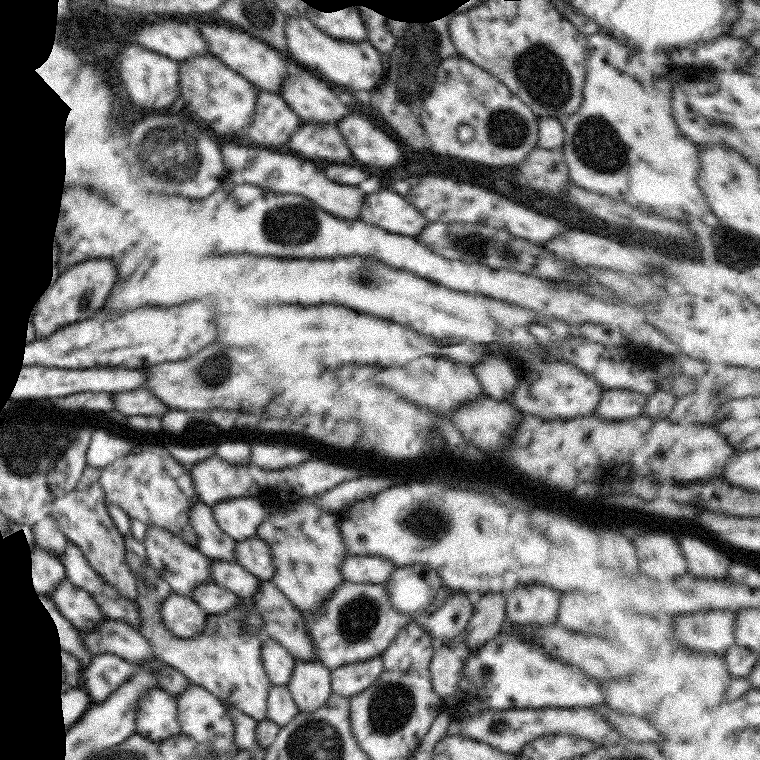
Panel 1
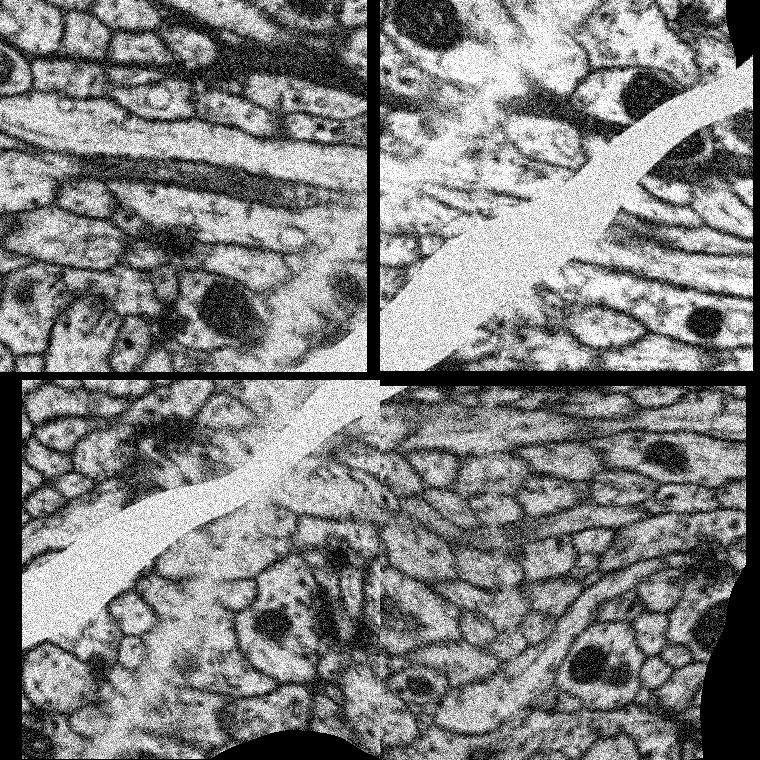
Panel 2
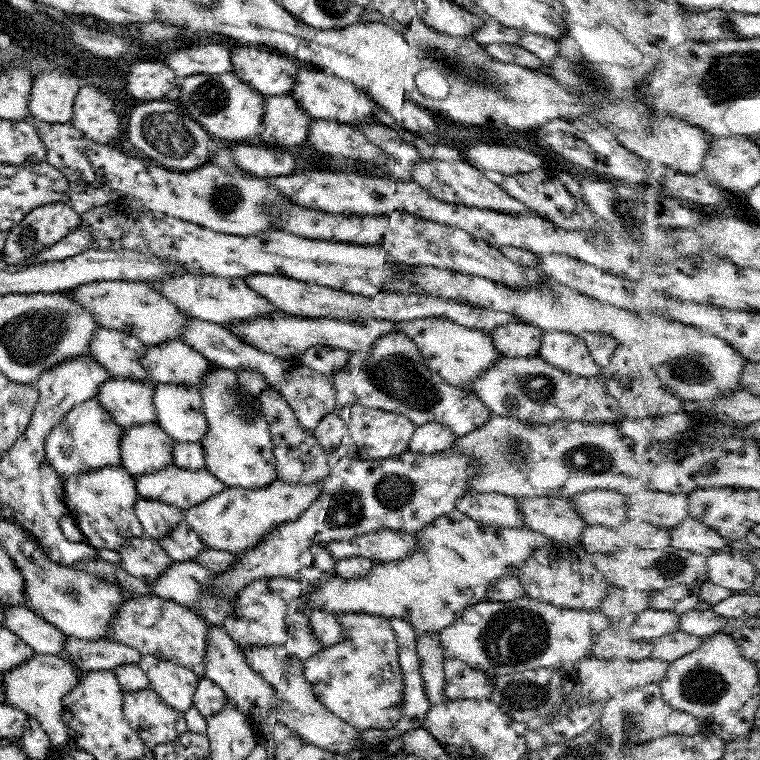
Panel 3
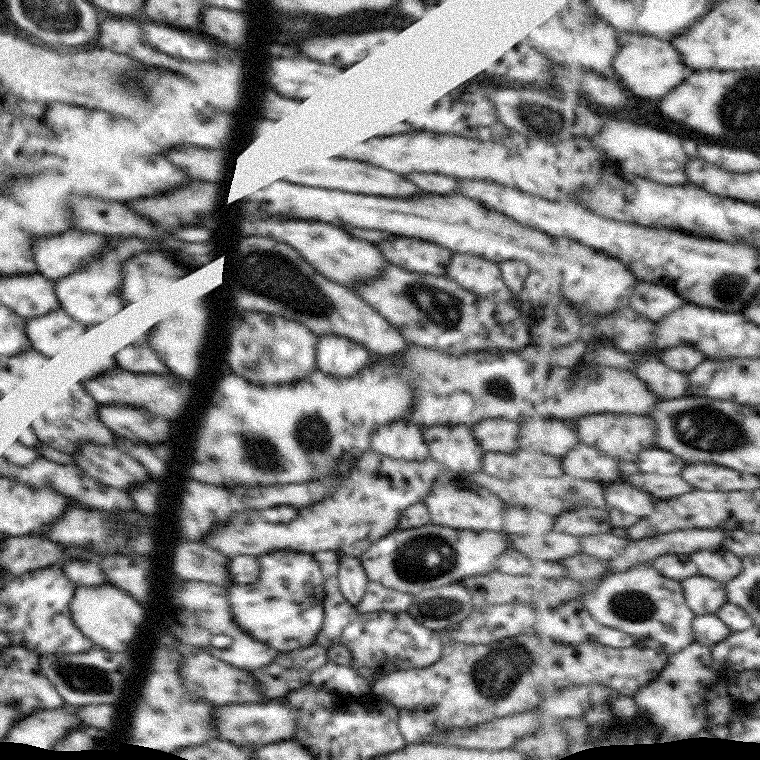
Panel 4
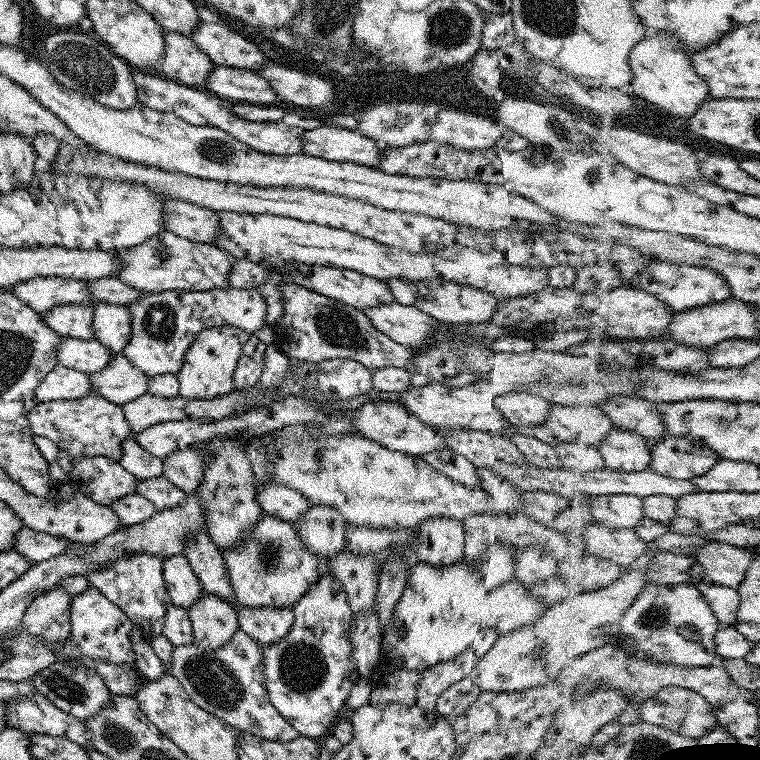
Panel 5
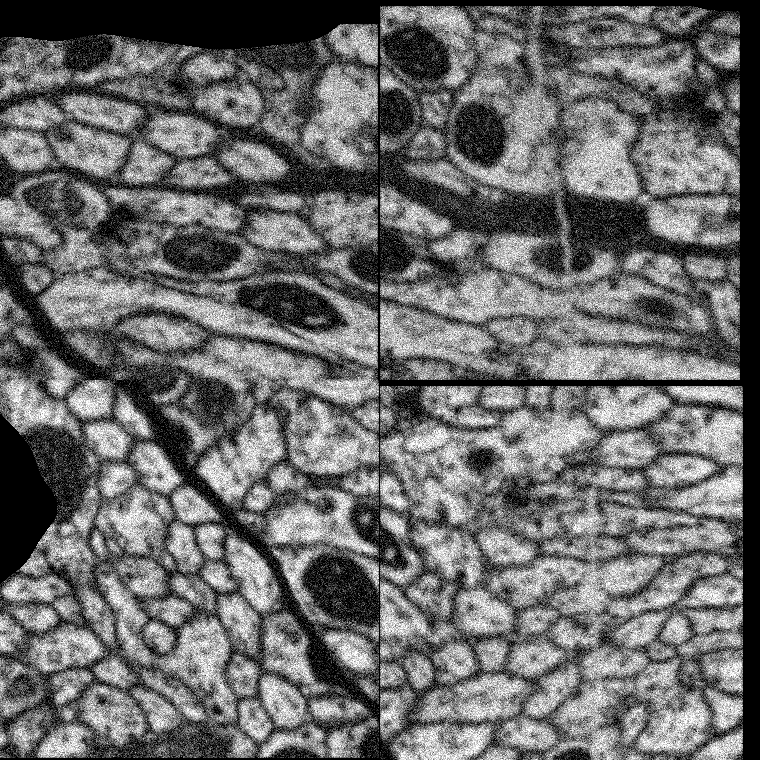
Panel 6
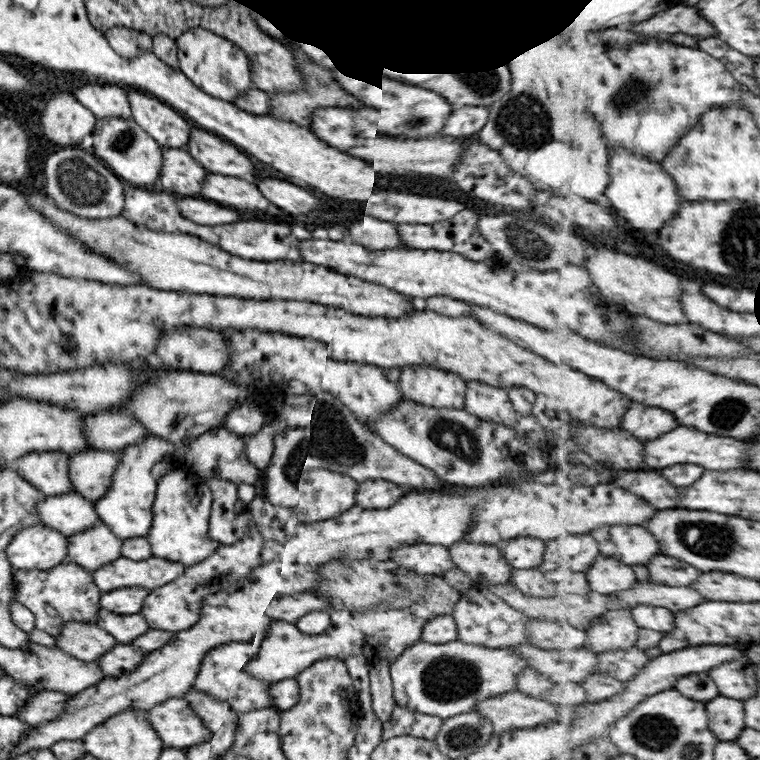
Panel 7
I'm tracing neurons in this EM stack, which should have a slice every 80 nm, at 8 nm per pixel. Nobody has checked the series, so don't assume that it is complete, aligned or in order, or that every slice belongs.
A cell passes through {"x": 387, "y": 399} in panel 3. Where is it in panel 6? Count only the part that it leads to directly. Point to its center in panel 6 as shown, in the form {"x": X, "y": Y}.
{"x": 320, "y": 438}

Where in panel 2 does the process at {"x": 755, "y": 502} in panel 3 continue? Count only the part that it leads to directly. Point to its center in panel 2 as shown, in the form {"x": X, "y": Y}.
{"x": 567, "y": 459}

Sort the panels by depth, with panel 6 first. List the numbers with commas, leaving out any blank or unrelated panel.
6, 1, 5, 2, 7, 4, 3

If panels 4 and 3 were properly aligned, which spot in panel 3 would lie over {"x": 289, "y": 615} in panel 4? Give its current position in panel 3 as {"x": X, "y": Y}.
{"x": 360, "y": 689}

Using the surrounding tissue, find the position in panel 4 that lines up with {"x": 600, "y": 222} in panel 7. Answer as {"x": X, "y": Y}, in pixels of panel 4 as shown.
{"x": 603, "y": 89}

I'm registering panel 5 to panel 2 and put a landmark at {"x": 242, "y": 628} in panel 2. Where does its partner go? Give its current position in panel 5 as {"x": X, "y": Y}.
{"x": 273, "y": 666}

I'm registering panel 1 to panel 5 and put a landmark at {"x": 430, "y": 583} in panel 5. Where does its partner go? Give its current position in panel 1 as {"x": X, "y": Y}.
{"x": 519, "y": 642}

